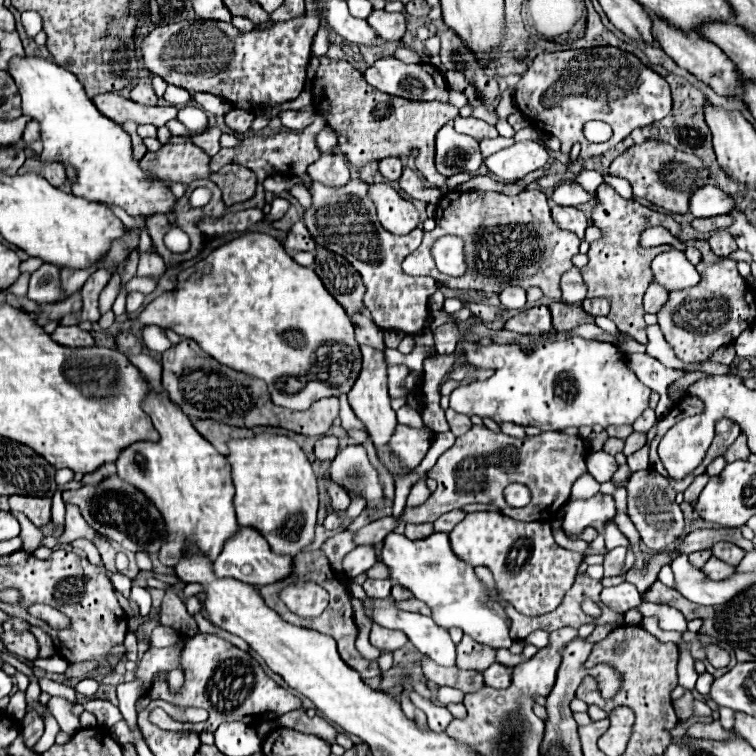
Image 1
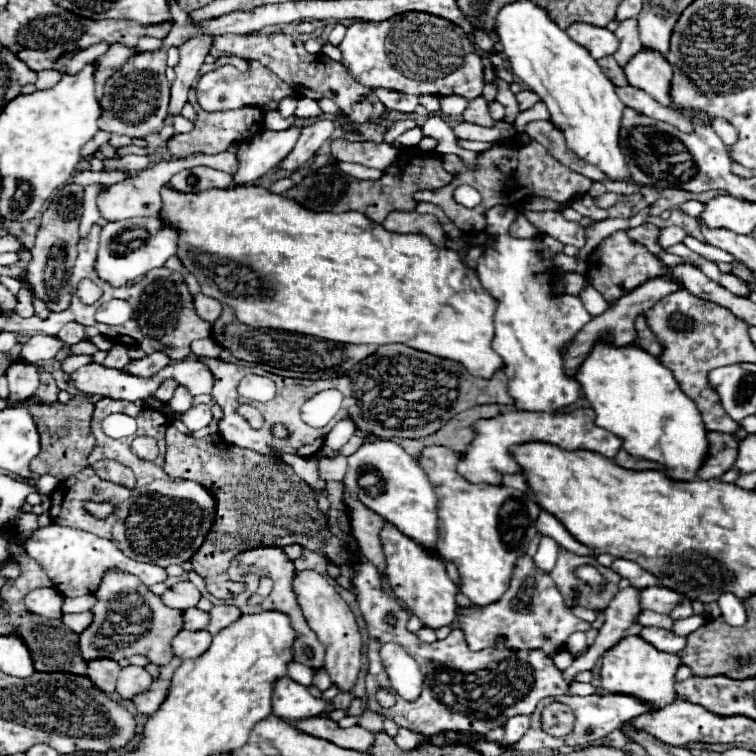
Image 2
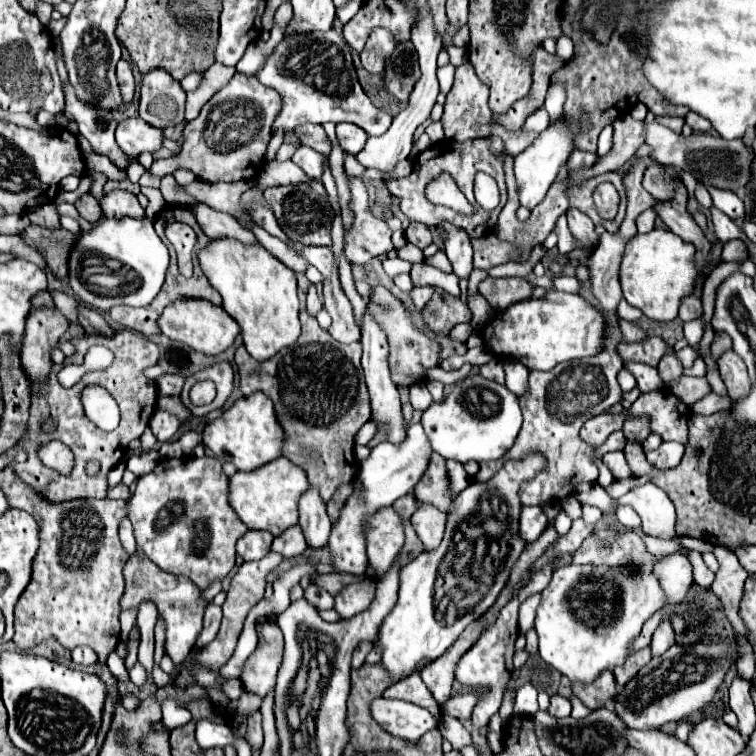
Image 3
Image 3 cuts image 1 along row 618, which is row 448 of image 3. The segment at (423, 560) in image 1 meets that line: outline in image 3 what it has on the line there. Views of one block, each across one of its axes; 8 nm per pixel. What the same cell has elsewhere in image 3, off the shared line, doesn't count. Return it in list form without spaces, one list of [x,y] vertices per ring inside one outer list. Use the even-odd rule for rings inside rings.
[[[474,372],[474,376],[468,376],[464,382],[460,382],[458,388],[454,388],[454,392],[446,396],[444,404],[432,402],[424,410],[421,424],[432,442],[434,452],[446,460],[454,458],[462,464],[468,460],[500,460],[518,436],[522,426],[522,412],[516,394],[512,394],[504,384],[490,382]]]

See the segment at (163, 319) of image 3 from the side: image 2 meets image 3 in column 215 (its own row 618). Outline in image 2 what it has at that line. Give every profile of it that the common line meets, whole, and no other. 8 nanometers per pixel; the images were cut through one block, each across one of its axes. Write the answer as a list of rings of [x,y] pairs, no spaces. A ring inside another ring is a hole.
[[[300,570],[294,574],[294,592],[298,594],[298,606],[310,630],[314,630],[314,634],[326,648],[324,670],[330,674],[332,682],[338,684],[340,690],[352,688],[360,670],[362,638],[360,638],[360,630],[358,630],[358,624],[354,620],[350,606],[340,598],[334,586],[328,584],[328,580],[314,570]]]

